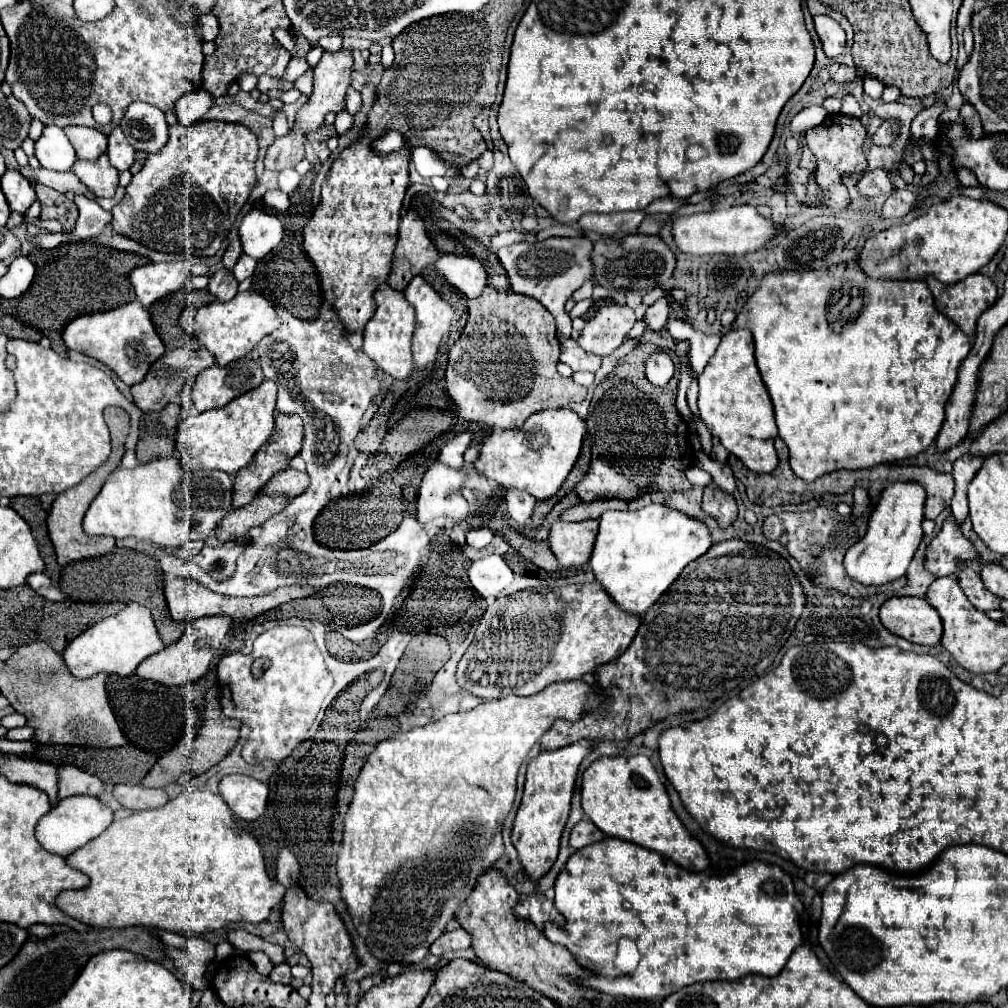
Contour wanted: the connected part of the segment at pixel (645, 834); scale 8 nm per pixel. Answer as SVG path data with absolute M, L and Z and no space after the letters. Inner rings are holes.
M645 755L601 757L593 761L583 773L581 807L585 815L609 837L625 839L657 851L689 871L703 871L709 865L703 845L687 833L673 813L667 789Z

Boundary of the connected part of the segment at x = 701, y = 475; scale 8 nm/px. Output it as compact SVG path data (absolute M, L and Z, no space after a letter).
M693 465L693 467L687 469L687 479L689 479L689 483L693 483L693 485L701 485L701 487L707 487L707 485L711 483L711 475L709 475L707 471L699 469L697 465Z

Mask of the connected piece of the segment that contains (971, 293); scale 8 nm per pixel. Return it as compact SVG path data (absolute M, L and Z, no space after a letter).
M973 273L955 285L943 285L935 277L927 277L927 287L935 297L935 307L953 319L969 337L975 335L979 315L997 301L993 281L981 273Z

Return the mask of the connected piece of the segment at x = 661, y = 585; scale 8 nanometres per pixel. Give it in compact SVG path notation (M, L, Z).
M649 505L637 511L605 511L599 519L599 533L589 559L595 579L607 591L607 595L617 603L619 609L631 615L643 615L679 577L689 561L695 561L711 547L711 535L701 521L695 521L681 511L669 509L665 505Z

